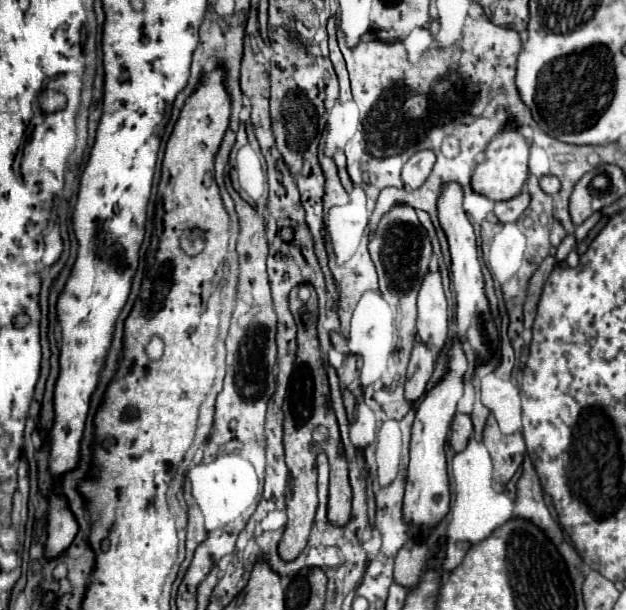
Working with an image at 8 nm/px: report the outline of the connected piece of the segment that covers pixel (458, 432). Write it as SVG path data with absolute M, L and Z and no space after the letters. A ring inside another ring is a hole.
M455 414L453 424L451 424L451 448L455 452L461 452L467 446L471 434L473 434L471 416L467 416L467 414Z

